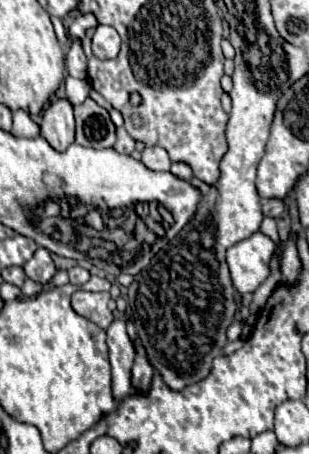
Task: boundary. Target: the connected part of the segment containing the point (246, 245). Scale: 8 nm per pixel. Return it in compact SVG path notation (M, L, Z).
M260 231L228 249L226 261L240 293L254 293L270 277L274 249L272 239Z

